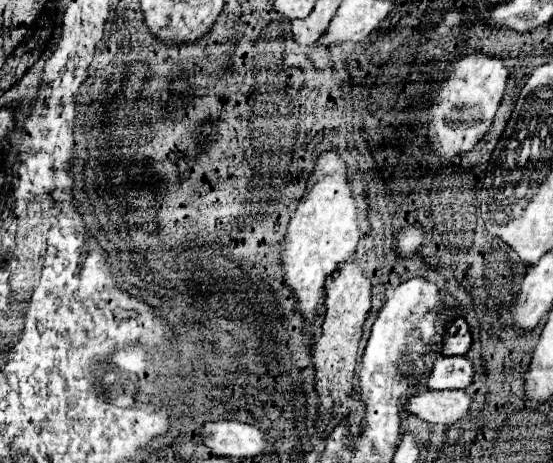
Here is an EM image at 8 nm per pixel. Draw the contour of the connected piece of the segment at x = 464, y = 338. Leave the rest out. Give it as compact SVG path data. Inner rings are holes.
M456 317L454 321L450 321L446 325L444 343L442 343L440 353L448 355L448 357L450 355L464 355L470 349L470 343L472 343L472 335L470 335L470 329L468 329L464 317Z

